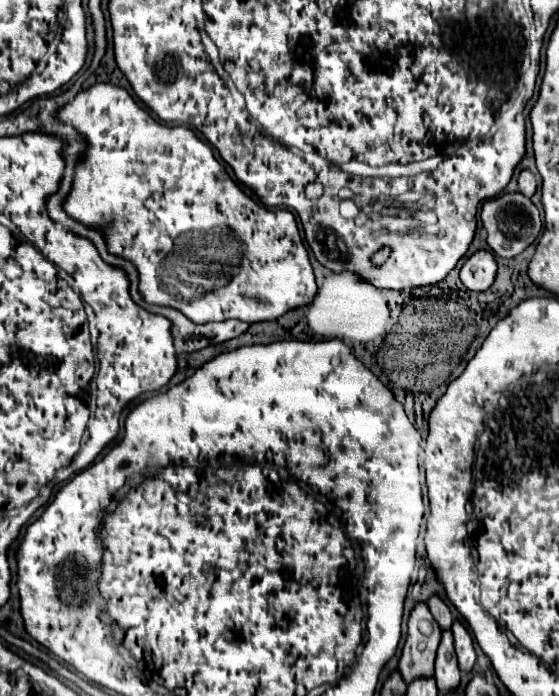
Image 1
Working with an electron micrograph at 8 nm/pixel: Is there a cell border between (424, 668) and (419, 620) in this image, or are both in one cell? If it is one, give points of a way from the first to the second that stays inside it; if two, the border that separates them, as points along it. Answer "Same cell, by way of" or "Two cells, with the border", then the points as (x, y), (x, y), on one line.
Same cell, by way of (416, 654), (413, 628)

